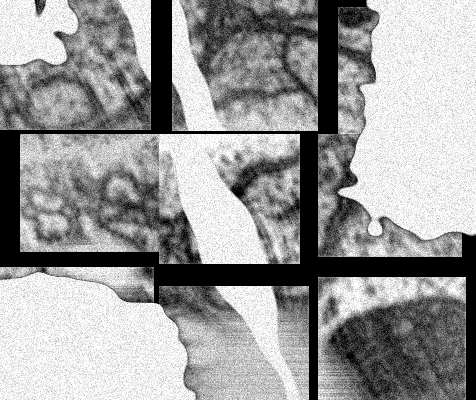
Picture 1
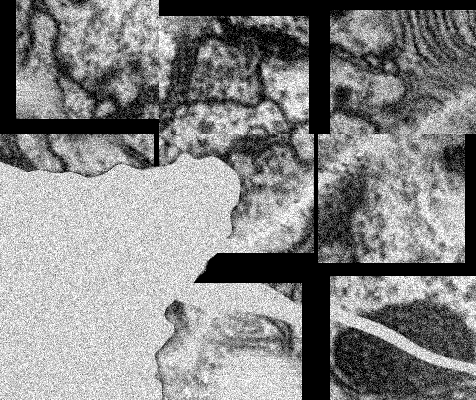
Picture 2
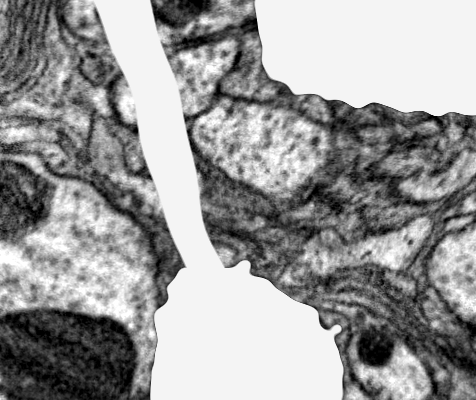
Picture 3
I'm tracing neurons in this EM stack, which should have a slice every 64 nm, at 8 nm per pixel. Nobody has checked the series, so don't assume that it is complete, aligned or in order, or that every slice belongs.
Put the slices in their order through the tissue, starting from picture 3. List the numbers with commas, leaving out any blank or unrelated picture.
3, 1, 2

